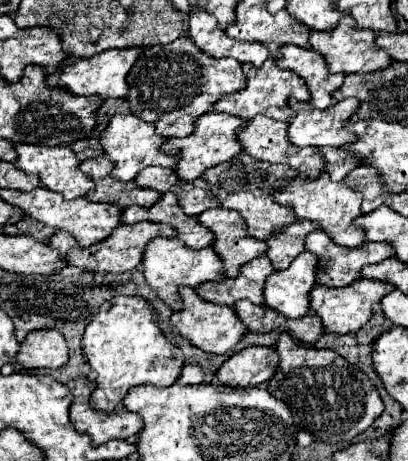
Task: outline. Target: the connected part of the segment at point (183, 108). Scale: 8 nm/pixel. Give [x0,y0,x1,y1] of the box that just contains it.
[129,36,245,136]

